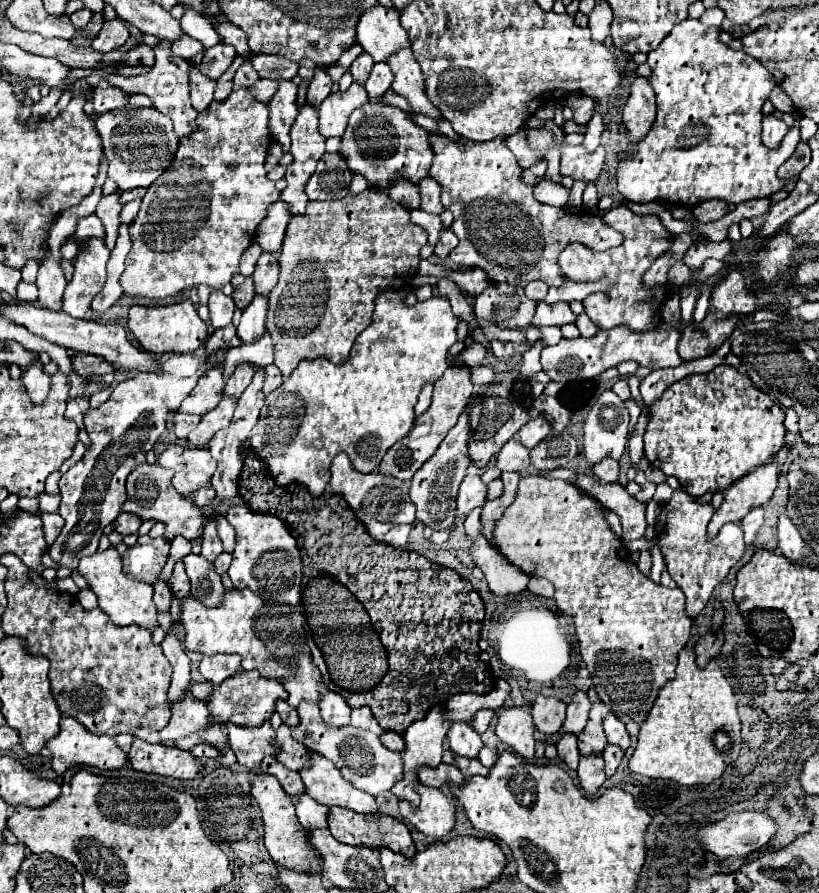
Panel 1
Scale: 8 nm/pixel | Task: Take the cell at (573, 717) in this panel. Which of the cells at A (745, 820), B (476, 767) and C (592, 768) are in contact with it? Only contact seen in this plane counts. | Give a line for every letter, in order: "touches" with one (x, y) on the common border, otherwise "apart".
A: apart
B: apart
C: apart

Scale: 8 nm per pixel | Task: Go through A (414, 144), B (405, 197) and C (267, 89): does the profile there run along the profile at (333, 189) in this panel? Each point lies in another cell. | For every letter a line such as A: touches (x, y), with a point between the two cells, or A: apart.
A: touches (345, 162)
B: apart
C: apart

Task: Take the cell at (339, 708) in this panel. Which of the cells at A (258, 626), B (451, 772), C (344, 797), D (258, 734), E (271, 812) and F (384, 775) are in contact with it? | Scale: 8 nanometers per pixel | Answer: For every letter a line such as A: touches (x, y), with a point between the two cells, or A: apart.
A: touches (321, 695)
B: apart
C: apart
D: apart
E: apart
F: touches (326, 724)

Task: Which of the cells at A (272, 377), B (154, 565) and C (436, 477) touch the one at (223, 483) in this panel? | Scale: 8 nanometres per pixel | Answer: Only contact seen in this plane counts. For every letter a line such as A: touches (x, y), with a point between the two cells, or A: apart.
A: touches (263, 379)
B: apart
C: apart

